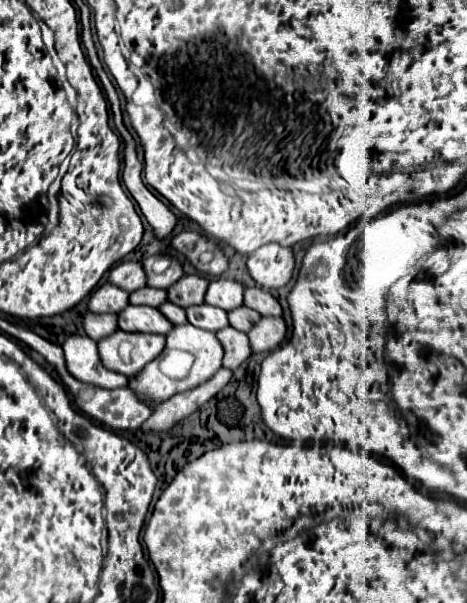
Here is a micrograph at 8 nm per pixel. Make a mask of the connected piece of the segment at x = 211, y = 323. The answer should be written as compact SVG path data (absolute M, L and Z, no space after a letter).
M206 303L188 307L186 317L188 317L188 323L192 323L194 327L204 329L204 331L212 331L212 333L228 327L226 311L222 311L218 307L212 307L212 305L206 305Z

